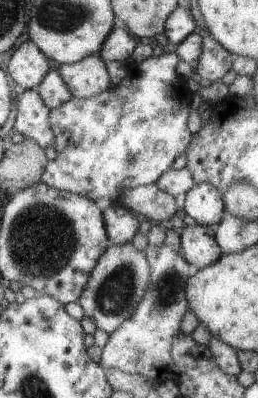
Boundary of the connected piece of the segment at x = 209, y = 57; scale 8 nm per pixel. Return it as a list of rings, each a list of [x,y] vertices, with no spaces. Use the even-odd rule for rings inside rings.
[[[199,28],[198,32],[203,36],[203,51],[194,72],[213,83],[229,73],[237,55],[228,52],[203,29]]]

